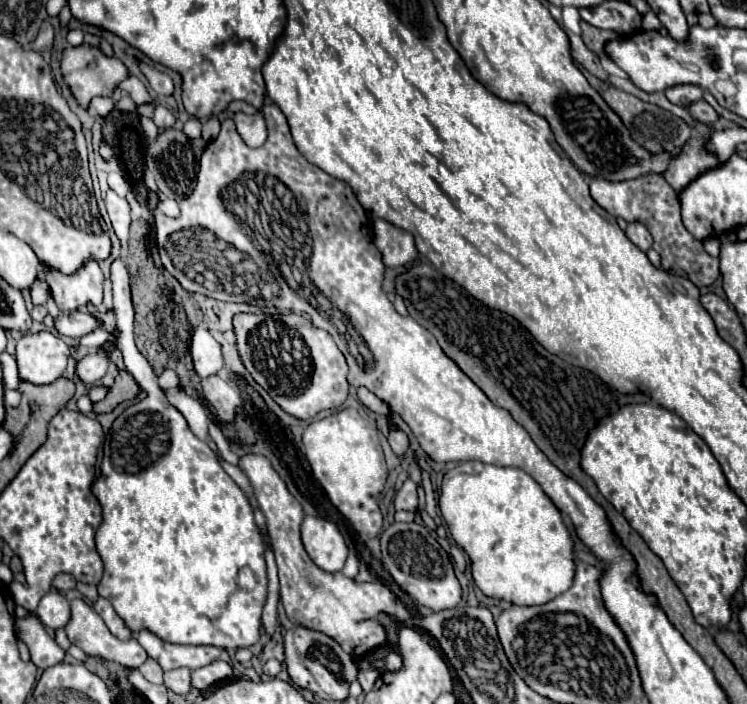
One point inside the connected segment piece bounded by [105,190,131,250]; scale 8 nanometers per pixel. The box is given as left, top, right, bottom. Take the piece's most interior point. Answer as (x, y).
(119, 212)

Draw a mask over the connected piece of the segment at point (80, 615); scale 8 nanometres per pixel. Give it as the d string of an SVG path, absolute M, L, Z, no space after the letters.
M73 600L71 602L71 620L65 626L65 632L67 632L67 638L71 640L71 644L79 646L85 654L117 662L117 664L121 664L125 668L139 668L145 662L145 658L147 658L147 652L141 648L141 644L135 638L131 638L127 642L115 638L109 632L109 628L105 626L105 622L101 620L101 616L83 600Z

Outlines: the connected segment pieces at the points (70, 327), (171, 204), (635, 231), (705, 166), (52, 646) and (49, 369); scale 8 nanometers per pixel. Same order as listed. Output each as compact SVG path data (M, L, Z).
M69 312L67 316L59 316L55 318L55 328L59 330L59 334L63 336L71 336L71 338L81 338L91 334L93 330L103 328L105 324L89 312Z
M163 200L163 202L159 202L159 206L157 206L163 214L167 214L169 218L179 218L179 214L181 214L181 210L179 210L179 204L175 202L175 200Z
M631 222L631 224L627 226L625 234L627 234L627 238L629 238L637 248L641 248L643 252L647 252L647 250L651 248L651 244L653 244L653 238L651 238L649 230L647 230L641 222Z
M691 138L685 148L671 158L671 164L663 178L669 182L669 186L679 194L693 178L697 178L701 172L715 168L719 160L705 150L705 140Z
M27 614L25 618L17 618L15 622L19 638L27 644L31 652L31 660L37 668L51 668L65 658L65 650L57 646L57 642L47 634L43 622L35 614Z
M51 332L25 334L15 354L19 378L31 384L51 384L63 374L70 355L69 346Z

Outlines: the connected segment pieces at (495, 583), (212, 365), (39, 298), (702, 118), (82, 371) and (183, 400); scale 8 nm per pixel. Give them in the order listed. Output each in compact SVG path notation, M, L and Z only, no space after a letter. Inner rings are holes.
M461 462L443 476L439 508L449 532L471 558L479 590L517 606L541 606L573 586L573 538L561 512L523 470Z
M197 328L193 332L191 356L193 356L193 366L195 366L195 372L199 374L199 378L217 374L225 366L223 354L221 354L221 344L205 328Z
M37 280L31 288L31 300L35 306L39 304L45 304L49 300L49 286L43 282L43 280Z
M699 100L699 102L689 104L689 106L687 106L687 112L691 114L693 120L703 122L703 124L713 124L713 122L717 122L717 118L719 118L717 112L715 112L705 100Z
M93 354L93 356L85 356L77 362L75 374L83 384L91 386L93 382L99 382L105 376L107 366L109 366L109 360L105 358L105 354Z
M181 388L165 390L165 394L167 394L169 404L175 406L175 408L185 416L185 420L187 420L189 428L193 430L193 434L195 434L197 438L205 440L213 450L217 450L215 442L209 438L209 432L207 432L207 422L209 422L209 418L207 418L207 410L205 410L203 402L197 400L197 398L187 396Z

